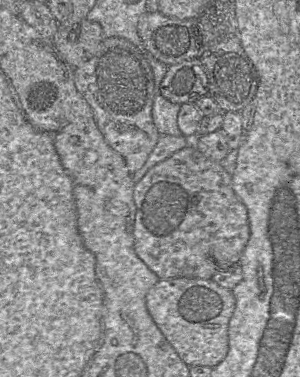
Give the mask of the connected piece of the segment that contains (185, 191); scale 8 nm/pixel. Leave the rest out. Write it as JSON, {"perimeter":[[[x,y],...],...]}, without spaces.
{"perimeter":[[[193,144],[175,152],[167,159],[150,168],[148,172],[137,183],[135,183],[133,197],[136,205],[134,249],[138,257],[160,279],[173,279],[181,277],[212,279],[212,276],[216,272],[240,264],[240,259],[250,234],[247,208],[238,198],[233,189],[232,175],[227,172],[219,162],[215,162],[204,156]]]}

